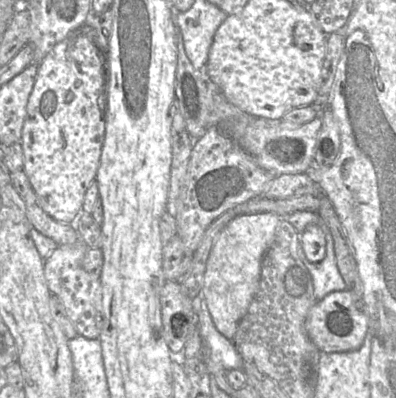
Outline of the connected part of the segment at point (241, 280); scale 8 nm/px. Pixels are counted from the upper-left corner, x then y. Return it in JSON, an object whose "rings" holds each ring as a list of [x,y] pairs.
{"rings":[[[272,212],[236,216],[224,227],[211,249],[204,274],[202,298],[207,303],[215,327],[230,341],[258,292],[261,263],[273,242],[280,219],[279,215]]]}

